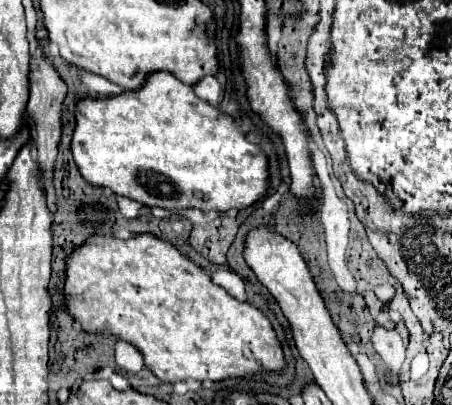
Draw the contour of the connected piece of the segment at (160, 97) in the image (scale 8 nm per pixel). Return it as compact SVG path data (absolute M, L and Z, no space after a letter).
M168 72L148 74L148 78L144 80L144 86L140 86L140 90L120 92L114 96L98 96L94 100L92 98L78 100L76 102L76 128L74 128L74 136L72 136L72 156L74 156L74 162L86 182L90 182L94 186L106 186L114 194L128 196L144 206L160 206L160 208L166 208L172 212L176 212L176 210L180 212L184 208L200 208L202 212L208 212L208 210L226 212L230 208L242 210L242 208L254 204L256 200L260 200L268 188L268 158L266 158L266 154L258 146L246 142L244 134L238 130L236 122L230 116L226 116L218 108L212 108L208 102L202 102L200 98L196 100L194 90L190 86L182 84L178 78L174 78Z

